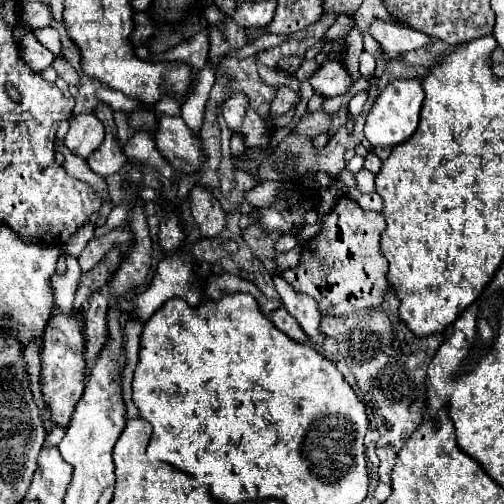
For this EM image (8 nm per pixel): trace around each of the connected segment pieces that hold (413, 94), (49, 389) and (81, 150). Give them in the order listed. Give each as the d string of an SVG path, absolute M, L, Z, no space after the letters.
M400 78L400 80L392 80L382 94L376 98L368 118L366 118L366 138L372 146L396 146L406 142L418 128L418 118L420 118L420 108L422 108L422 100L424 100L424 90L418 78Z
M54 314L52 320L46 326L44 332L44 346L40 352L42 358L42 394L44 394L44 404L50 408L52 422L56 426L68 426L72 412L78 404L78 400L84 394L84 334L80 330L82 318L74 314Z
M76 114L70 120L70 130L64 138L66 148L80 156L88 158L104 140L104 126L94 114Z

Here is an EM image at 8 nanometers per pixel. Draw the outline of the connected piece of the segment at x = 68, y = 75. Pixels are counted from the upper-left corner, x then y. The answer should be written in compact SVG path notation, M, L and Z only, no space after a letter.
M56 56L56 62L52 62L52 68L58 72L58 76L60 76L62 80L66 80L68 84L78 86L78 72L76 72L62 56Z

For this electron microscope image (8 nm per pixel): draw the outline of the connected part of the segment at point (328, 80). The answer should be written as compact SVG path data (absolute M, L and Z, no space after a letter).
M324 62L310 78L310 84L316 94L322 94L328 98L328 96L346 94L354 82L348 76L342 62Z

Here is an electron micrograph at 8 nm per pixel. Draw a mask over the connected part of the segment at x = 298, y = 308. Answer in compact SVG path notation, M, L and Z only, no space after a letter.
M274 274L272 280L274 280L276 292L282 298L284 308L298 320L298 324L302 326L302 330L308 334L310 340L314 340L316 344L322 344L324 334L318 330L322 316L316 308L316 302L312 298L308 298L308 294L296 292L280 274Z

